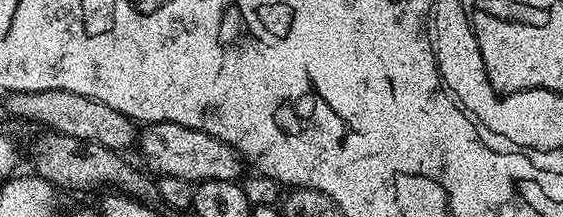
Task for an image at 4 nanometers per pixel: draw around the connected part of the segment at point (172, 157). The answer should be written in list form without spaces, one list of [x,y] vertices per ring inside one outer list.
[[[150,123],[140,132],[139,148],[145,158],[144,166],[158,176],[174,175],[191,181],[194,185],[207,181],[238,182],[241,174],[247,171],[246,160],[231,145],[203,133],[174,123]]]

